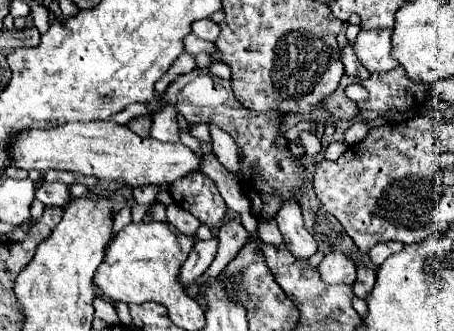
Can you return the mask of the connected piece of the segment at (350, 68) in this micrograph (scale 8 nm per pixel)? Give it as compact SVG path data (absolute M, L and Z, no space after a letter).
M346 43L346 47L342 49L342 63L344 63L348 75L360 77L360 79L366 79L366 77L368 77L368 71L364 69L364 65L360 63L360 59L358 59L358 55L356 55L354 43Z

